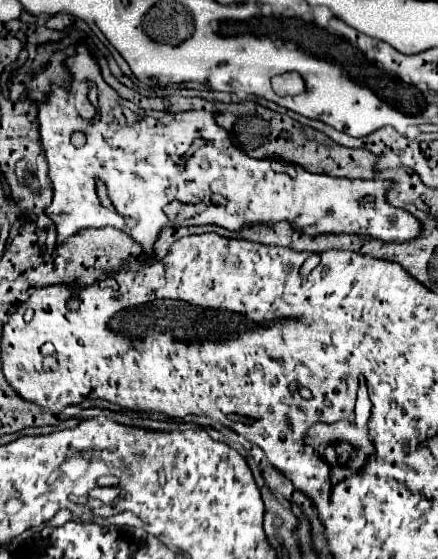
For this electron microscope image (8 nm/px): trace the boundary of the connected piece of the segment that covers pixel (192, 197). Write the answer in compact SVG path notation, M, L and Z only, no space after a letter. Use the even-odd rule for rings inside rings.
M83 44L77 46L75 56L67 58L65 64L73 74L71 92L53 86L49 100L39 106L41 142L45 158L49 162L49 178L55 190L49 216L57 226L57 242L63 242L69 236L77 234L79 228L115 226L137 240L151 256L161 228L173 226L173 220L167 216L167 206L173 200L185 204L201 204L207 200L211 202L211 194L221 194L225 198L225 204L229 204L229 216L225 216L225 220L233 220L233 224L221 224L227 230L237 230L245 224L255 222L275 224L281 220L289 220L289 224L309 236L317 236L321 232L357 232L361 236L397 242L411 240L421 232L415 216L409 216L409 212L401 212L385 204L385 184L381 184L381 180L331 178L325 174L305 172L303 168L299 168L299 176L295 178L291 178L289 174L277 174L271 170L269 160L253 160L245 156L245 152L235 148L229 140L229 132L215 124L211 112L179 112L171 114L171 120L163 124L161 118L165 118L169 112L147 112L123 100L109 84L105 84L95 58ZM73 132L85 134L85 146L75 148L69 142ZM97 180L105 182L107 186L107 194L113 206L111 210L107 210L97 196Z

